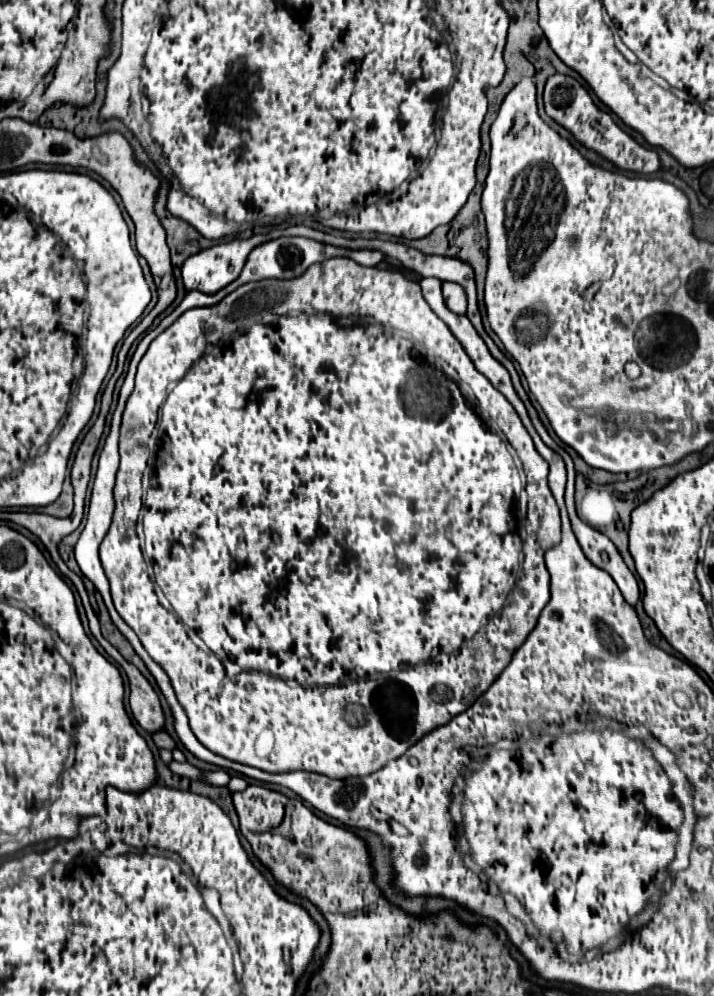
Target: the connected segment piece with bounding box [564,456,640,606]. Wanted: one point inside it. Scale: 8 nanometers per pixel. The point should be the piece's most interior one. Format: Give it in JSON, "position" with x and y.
{"position":[599,549]}

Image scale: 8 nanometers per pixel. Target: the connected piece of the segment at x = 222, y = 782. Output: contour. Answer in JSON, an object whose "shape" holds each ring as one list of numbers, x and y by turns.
{"shape":[[212,772,212,774,206,774,206,778,204,778,204,782,206,784,212,784,212,786,226,786,228,784,228,780,230,780,230,776,228,776,228,772]]}

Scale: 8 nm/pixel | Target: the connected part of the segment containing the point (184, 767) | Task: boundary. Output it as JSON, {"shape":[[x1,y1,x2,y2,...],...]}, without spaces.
{"shape":[[173,760,169,764,169,768,174,774,190,778,191,780,199,780,203,774,202,770,192,766,188,762,180,763]]}

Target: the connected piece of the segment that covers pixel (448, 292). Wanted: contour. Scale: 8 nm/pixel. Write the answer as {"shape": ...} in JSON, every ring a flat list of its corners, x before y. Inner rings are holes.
{"shape":[[444,282,442,284,442,292,444,292,446,306,452,312,456,312,456,314,464,314,466,312,466,294,464,294,464,288,460,284]]}

